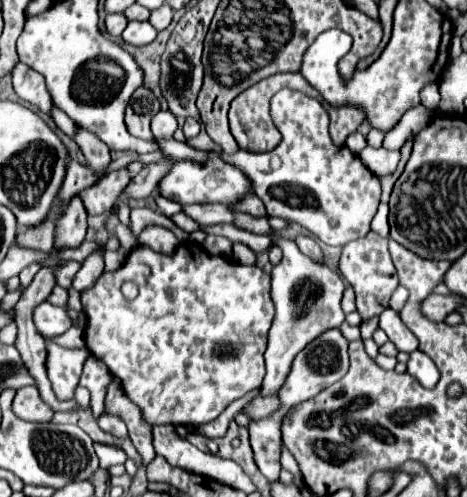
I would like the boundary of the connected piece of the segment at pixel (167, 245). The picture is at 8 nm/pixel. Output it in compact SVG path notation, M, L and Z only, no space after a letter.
M151 226L141 232L141 244L159 252L159 254L167 254L179 246L179 240L167 228Z

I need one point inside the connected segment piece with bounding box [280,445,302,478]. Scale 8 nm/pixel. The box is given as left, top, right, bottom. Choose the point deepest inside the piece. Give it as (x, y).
(288, 462)

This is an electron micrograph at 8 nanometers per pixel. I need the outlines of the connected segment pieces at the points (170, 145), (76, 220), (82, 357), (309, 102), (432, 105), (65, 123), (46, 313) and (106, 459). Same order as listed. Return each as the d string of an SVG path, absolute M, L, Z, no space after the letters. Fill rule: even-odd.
M163 140L163 142L159 142L159 146L161 146L161 150L165 152L165 154L169 154L171 158L173 158L173 162L175 160L195 160L195 162L205 162L205 152L199 152L199 150L195 150L195 148L191 148L191 146L187 146L185 142L177 142L177 140Z
M73 196L73 200L67 204L63 216L59 218L59 230L55 232L57 242L55 248L61 246L79 246L87 232L87 210L83 208L81 196Z
M47 342L47 376L53 384L53 392L59 400L73 400L75 388L79 386L83 362L89 358L87 348L61 348Z
M281 90L271 98L271 118L283 136L277 148L263 154L249 154L245 150L235 152L235 156L221 154L225 160L229 160L229 164L239 164L239 168L247 172L249 180L255 184L255 194L267 208L267 216L297 222L329 246L343 246L351 240L357 240L359 236L365 236L381 200L381 184L357 154L353 154L347 146L335 146L331 142L327 130L329 116L323 104L315 98L309 98L307 94Z
M431 84L429 88L423 88L423 94L421 94L421 104L429 110L435 110L437 104L439 104L439 90L437 90L437 84Z
M55 108L55 110L53 110L53 122L55 122L55 124L57 124L57 128L59 128L59 130L63 130L69 138L73 138L73 136L75 136L75 132L77 132L77 130L75 130L73 120L71 120L65 112L61 112L59 108Z
M43 302L43 304L39 304L39 308L35 308L33 322L35 322L37 330L47 340L51 336L63 334L71 326L71 318L67 314L67 308L59 308L59 306L53 306L49 302Z
M97 442L95 450L97 450L97 456L101 460L101 468L109 468L111 464L123 464L127 460L127 454L117 446L109 446L109 444Z

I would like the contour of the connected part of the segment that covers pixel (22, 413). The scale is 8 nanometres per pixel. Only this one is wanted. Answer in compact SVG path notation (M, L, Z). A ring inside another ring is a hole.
M35 386L19 388L13 400L13 412L15 416L31 422L49 422L53 418L53 410L41 400Z

